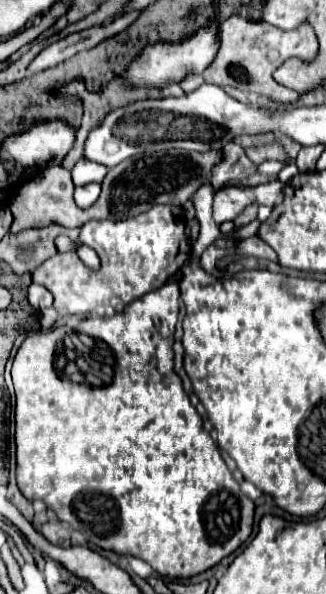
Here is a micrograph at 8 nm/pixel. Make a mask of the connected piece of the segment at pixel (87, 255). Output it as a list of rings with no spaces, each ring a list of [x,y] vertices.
[[[80,243],[80,247],[78,247],[76,253],[78,253],[78,257],[80,257],[90,269],[98,269],[98,267],[100,267],[100,259],[98,259],[96,251],[90,249],[88,245],[82,245],[82,243]]]

